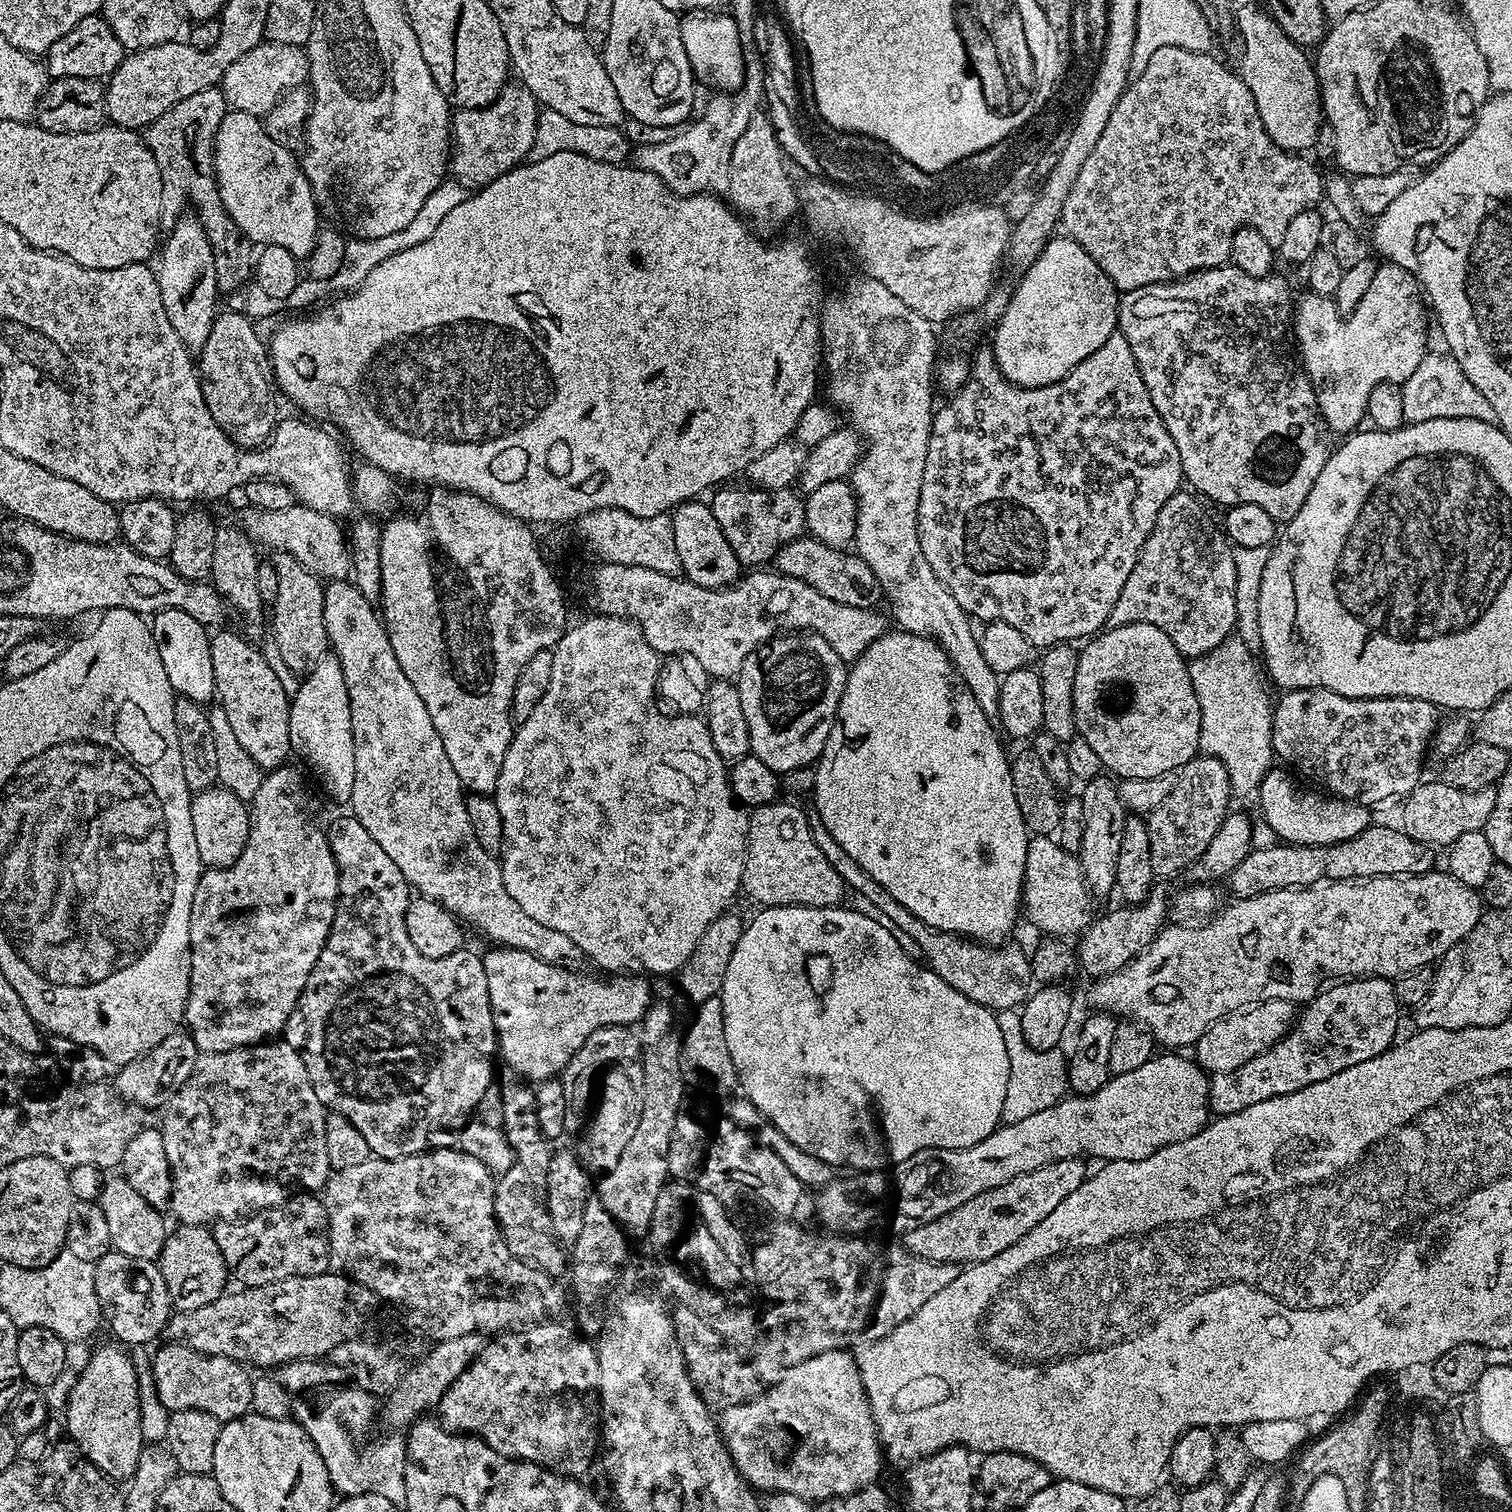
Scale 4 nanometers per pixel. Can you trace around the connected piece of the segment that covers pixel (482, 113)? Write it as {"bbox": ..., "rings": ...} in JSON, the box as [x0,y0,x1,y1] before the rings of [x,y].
{"bbox":[450,82,541,186],"rings":[[[509,82],[500,91],[500,97],[493,104],[484,108],[461,108],[452,118],[452,139],[454,141],[454,153],[450,160],[450,168],[453,173],[460,176],[476,176],[476,184],[483,186],[494,178],[506,174],[512,168],[525,163],[532,151],[535,140],[536,127],[538,126],[541,109],[538,101],[532,95],[529,88],[519,82]]]}

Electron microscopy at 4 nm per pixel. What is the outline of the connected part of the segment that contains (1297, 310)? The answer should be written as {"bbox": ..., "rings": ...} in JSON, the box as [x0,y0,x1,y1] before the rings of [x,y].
{"bbox":[1294,262,1430,433],"rings":[[[1384,262],[1381,265],[1373,274],[1372,281],[1365,286],[1364,293],[1361,294],[1356,309],[1349,314],[1348,320],[1340,317],[1334,302],[1336,300],[1326,296],[1308,294],[1305,300],[1295,301],[1294,304],[1294,340],[1296,336],[1296,344],[1300,347],[1298,360],[1302,371],[1312,383],[1318,410],[1333,433],[1355,433],[1361,427],[1360,419],[1365,419],[1370,392],[1379,383],[1403,385],[1404,380],[1410,378],[1414,370],[1418,370],[1418,362],[1422,362],[1424,353],[1430,348],[1428,320],[1424,317],[1426,300],[1422,295],[1422,285],[1416,281],[1415,276],[1411,276],[1397,264]]]}

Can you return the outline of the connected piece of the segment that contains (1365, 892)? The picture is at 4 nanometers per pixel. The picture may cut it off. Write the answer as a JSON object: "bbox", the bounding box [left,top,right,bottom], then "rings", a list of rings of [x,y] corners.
{"bbox":[1092,870,1482,1050],"rings":[[[1429,870],[1426,872],[1421,872],[1419,874],[1409,874],[1406,876],[1370,876],[1367,878],[1357,878],[1355,880],[1329,880],[1327,882],[1321,882],[1318,884],[1313,884],[1307,888],[1279,888],[1278,890],[1274,890],[1273,892],[1263,892],[1262,894],[1258,894],[1257,896],[1246,896],[1243,898],[1233,899],[1231,902],[1232,905],[1229,908],[1221,907],[1219,909],[1218,914],[1213,915],[1211,918],[1205,919],[1203,922],[1205,924],[1172,924],[1169,923],[1167,926],[1161,928],[1160,933],[1157,934],[1152,940],[1148,941],[1147,944],[1144,945],[1143,948],[1140,949],[1139,952],[1136,953],[1135,956],[1132,957],[1131,960],[1128,961],[1127,964],[1116,969],[1115,972],[1110,972],[1106,976],[1101,976],[1099,979],[1095,981],[1096,984],[1092,988],[1092,1008],[1099,1010],[1101,1012],[1107,1012],[1117,1018],[1127,1018],[1129,1021],[1135,1022],[1145,1028],[1148,1029],[1149,1032],[1152,1033],[1153,1041],[1159,1042],[1160,1040],[1164,1044],[1169,1044],[1169,1049],[1172,1050],[1184,1050],[1184,1047],[1195,1045],[1196,1041],[1202,1038],[1202,1034],[1208,1029],[1212,1027],[1214,1022],[1218,1022],[1223,1016],[1229,1016],[1230,1013],[1238,1011],[1240,1008],[1245,1008],[1246,1006],[1250,1006],[1251,1004],[1257,1004],[1258,1002],[1266,1002],[1267,1000],[1291,1000],[1293,1002],[1301,1002],[1300,1000],[1308,1000],[1311,1001],[1313,997],[1317,995],[1321,991],[1323,982],[1327,976],[1336,976],[1332,978],[1363,978],[1366,976],[1382,976],[1385,978],[1399,978],[1404,975],[1404,973],[1409,972],[1410,970],[1414,970],[1415,968],[1426,968],[1432,965],[1435,965],[1437,961],[1439,961],[1440,957],[1445,956],[1446,953],[1452,949],[1455,944],[1460,943],[1461,940],[1467,938],[1470,934],[1470,930],[1474,930],[1474,926],[1476,923],[1480,921],[1480,917],[1482,915],[1482,901],[1480,898],[1480,893],[1475,888],[1467,888],[1466,886],[1462,886],[1462,882],[1458,882],[1458,878],[1454,878],[1451,876],[1447,870],[1440,870],[1440,872],[1436,872],[1437,870]]]}

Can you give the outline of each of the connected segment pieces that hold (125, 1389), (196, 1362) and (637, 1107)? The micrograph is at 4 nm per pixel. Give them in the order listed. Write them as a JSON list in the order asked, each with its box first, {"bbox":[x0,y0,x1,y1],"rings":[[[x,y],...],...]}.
[{"bbox":[66,1348,144,1481],"rings":[[[104,1348],[92,1354],[89,1364],[82,1370],[76,1385],[70,1390],[66,1411],[68,1411],[68,1432],[84,1459],[98,1466],[98,1470],[105,1472],[113,1481],[127,1481],[136,1470],[144,1444],[140,1425],[140,1381],[138,1372],[135,1372],[131,1362],[120,1353],[107,1352]]]},{"bbox":[150,1342,253,1422],"rings":[[[179,1342],[165,1343],[165,1348],[156,1352],[152,1360],[150,1375],[156,1386],[156,1397],[169,1413],[178,1410],[202,1410],[206,1414],[214,1414],[221,1422],[227,1422],[246,1416],[252,1412],[253,1373],[239,1360],[207,1356],[195,1352]]]},{"bbox":[562,1026,644,1174],"rings":[[[624,1026],[594,1030],[574,1058],[570,1058],[562,1079],[568,1111],[567,1131],[576,1139],[574,1151],[580,1163],[592,1174],[614,1170],[622,1150],[626,1150],[634,1135],[638,1118],[642,1118],[644,1075],[639,1035]]]}]

